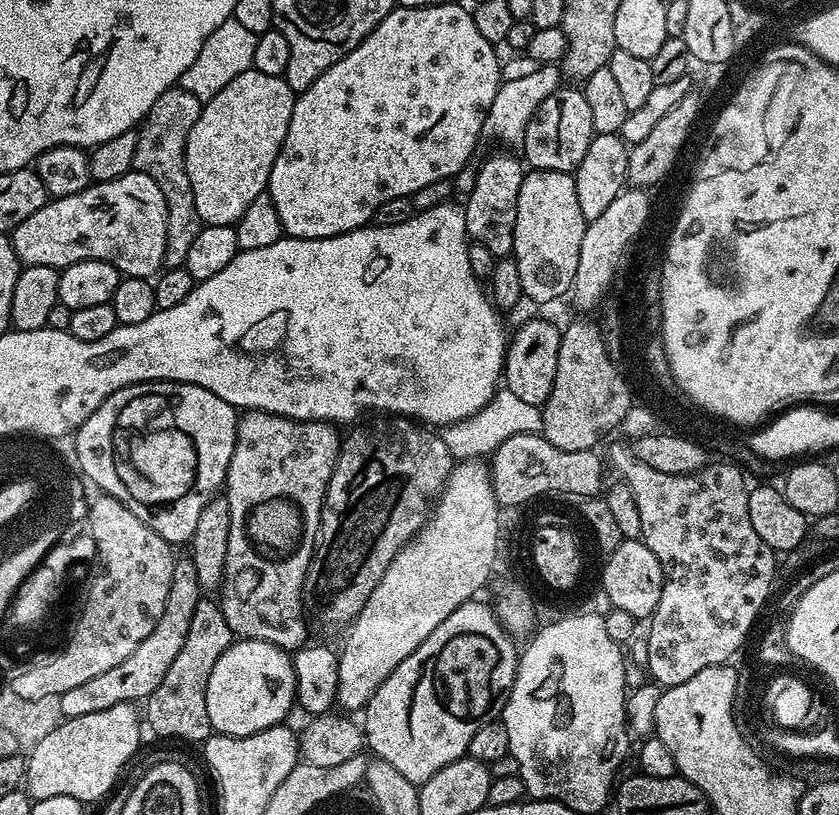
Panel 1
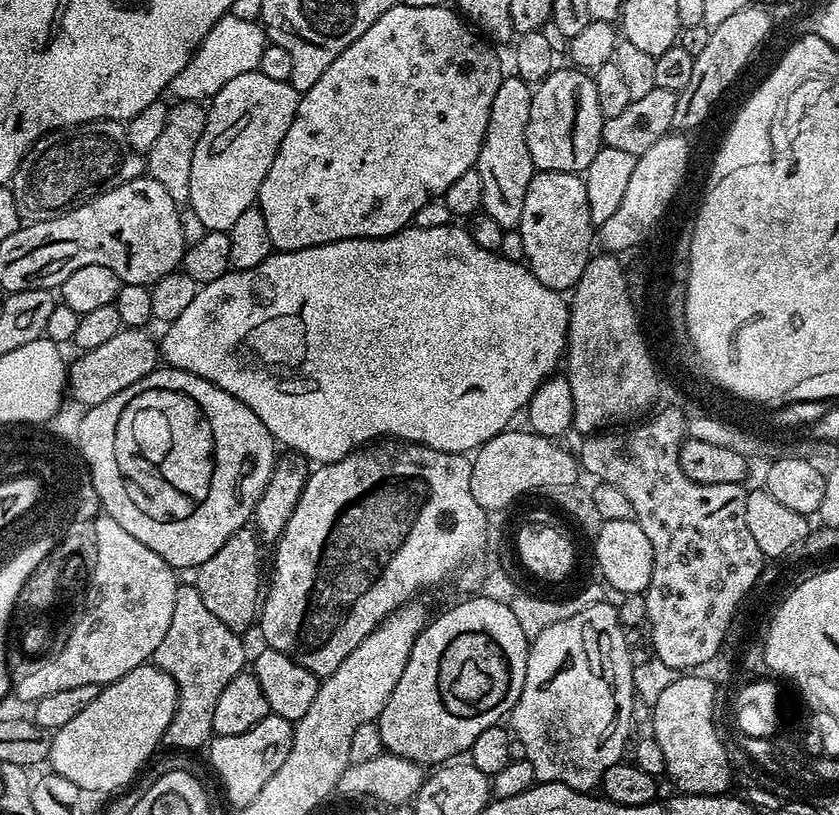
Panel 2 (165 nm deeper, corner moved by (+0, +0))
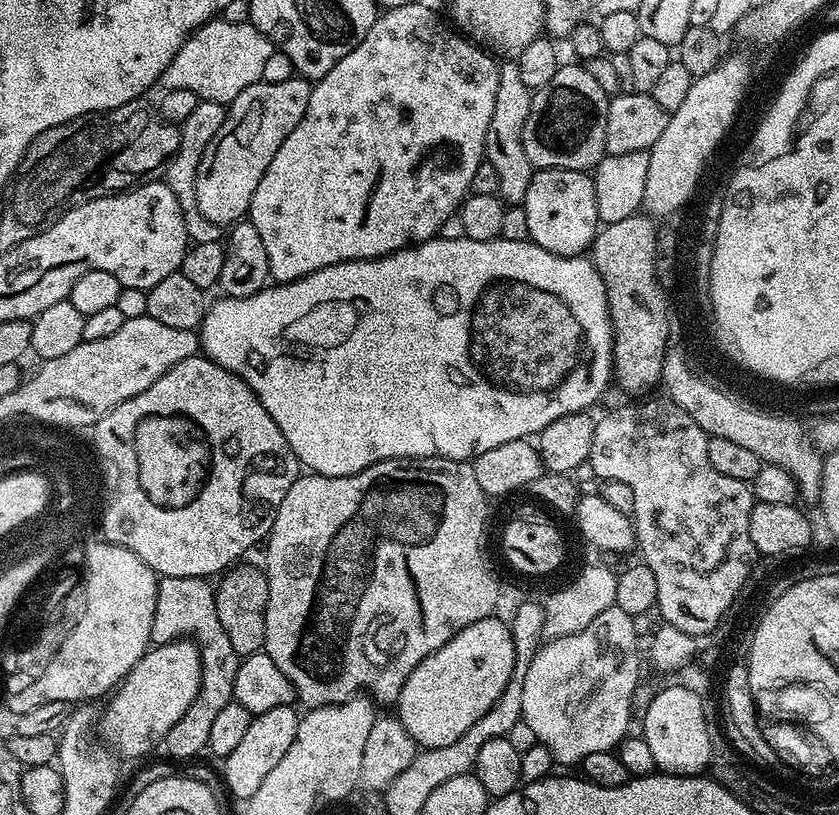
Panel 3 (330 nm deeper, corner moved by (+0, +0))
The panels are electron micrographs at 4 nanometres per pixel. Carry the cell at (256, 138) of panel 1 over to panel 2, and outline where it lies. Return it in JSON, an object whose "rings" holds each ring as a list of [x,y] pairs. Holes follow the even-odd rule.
{"rings":[[[259,70],[238,74],[238,78],[230,78],[230,82],[226,82],[226,86],[222,86],[222,90],[218,90],[218,94],[211,97],[206,108],[208,114],[206,126],[202,130],[202,138],[198,138],[198,146],[194,146],[194,162],[190,162],[190,198],[187,202],[187,207],[192,208],[194,214],[198,214],[198,222],[202,222],[205,230],[228,233],[234,226],[234,221],[245,210],[257,203],[262,182],[266,178],[266,174],[270,174],[270,166],[274,163],[274,158],[278,154],[278,146],[282,146],[282,138],[286,138],[286,130],[290,130],[290,122],[294,122],[294,114],[300,105],[300,97],[301,93],[296,92],[294,86],[288,83],[287,80],[266,78],[266,74],[262,74]]]}

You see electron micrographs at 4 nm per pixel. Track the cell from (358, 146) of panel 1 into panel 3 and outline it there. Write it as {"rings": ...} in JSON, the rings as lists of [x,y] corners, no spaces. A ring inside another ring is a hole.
{"rings":[[[420,2],[381,11],[366,38],[362,38],[362,42],[358,42],[358,46],[354,46],[354,50],[350,50],[350,54],[346,54],[346,58],[342,58],[330,74],[312,84],[310,106],[306,106],[302,122],[298,122],[298,126],[290,130],[286,142],[278,146],[278,154],[274,154],[270,166],[266,166],[266,174],[262,174],[262,182],[258,182],[258,190],[254,190],[254,198],[248,207],[247,219],[252,221],[254,230],[258,230],[262,238],[268,259],[268,275],[275,283],[289,284],[306,274],[314,274],[314,270],[322,270],[338,262],[373,260],[407,248],[409,244],[421,244],[424,240],[439,237],[442,222],[458,212],[460,201],[469,195],[474,170],[478,170],[478,166],[486,160],[484,143],[486,130],[490,130],[490,118],[494,115],[500,64],[497,57],[445,24],[436,17],[434,9]]]}

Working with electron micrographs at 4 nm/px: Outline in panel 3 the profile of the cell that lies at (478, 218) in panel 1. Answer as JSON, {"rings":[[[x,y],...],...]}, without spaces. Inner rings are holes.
{"rings":[[[515,62],[500,64],[498,74],[498,95],[494,97],[494,115],[490,118],[490,130],[486,130],[484,154],[486,162],[494,166],[498,173],[498,195],[505,205],[523,205],[526,190],[530,190],[534,171],[530,158],[526,158],[526,146],[522,142],[522,134],[526,126],[526,118],[530,118],[533,89],[522,82],[522,73]]]}

